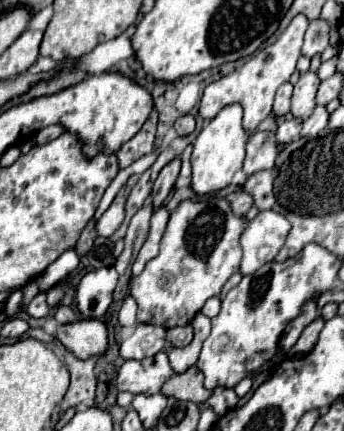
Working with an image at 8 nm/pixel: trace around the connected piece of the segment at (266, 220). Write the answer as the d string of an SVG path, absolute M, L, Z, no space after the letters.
M274 210L258 212L258 216L248 222L240 236L240 246L244 252L240 272L244 276L254 274L260 266L272 262L284 246L288 232L290 222L282 214Z

